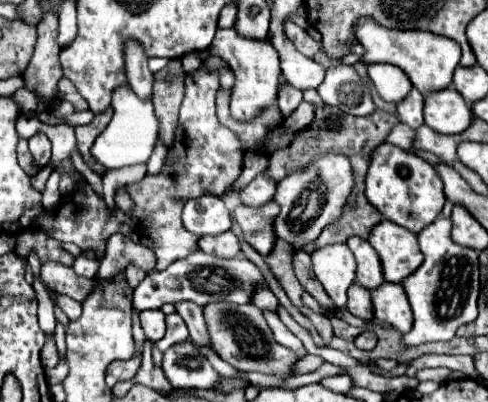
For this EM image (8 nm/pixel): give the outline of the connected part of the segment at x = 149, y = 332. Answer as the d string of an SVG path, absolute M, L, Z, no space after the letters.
M143 310L141 326L143 326L145 338L151 342L157 342L165 336L165 314L161 310Z

